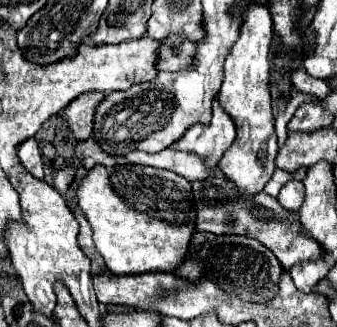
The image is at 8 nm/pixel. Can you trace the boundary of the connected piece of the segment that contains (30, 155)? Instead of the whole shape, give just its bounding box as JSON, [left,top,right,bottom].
[18,139,44,179]

